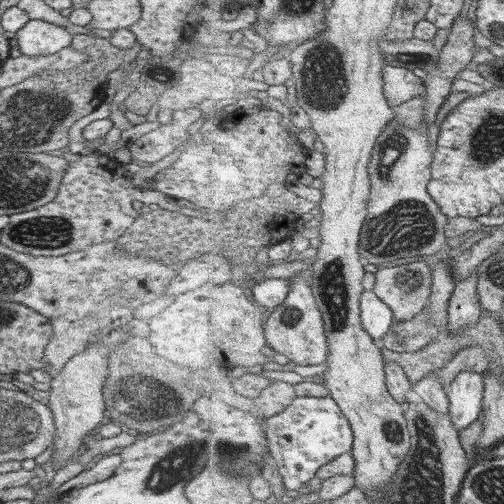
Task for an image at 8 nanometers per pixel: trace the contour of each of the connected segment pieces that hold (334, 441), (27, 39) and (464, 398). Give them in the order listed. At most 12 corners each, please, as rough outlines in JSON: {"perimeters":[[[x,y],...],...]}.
{"perimeters":[[[332,396],[296,397],[267,418],[288,490],[354,449]],[[28,19],[16,30],[21,55],[43,56],[70,46],[62,26]],[[463,370],[446,386],[457,430],[483,412],[485,374]]]}

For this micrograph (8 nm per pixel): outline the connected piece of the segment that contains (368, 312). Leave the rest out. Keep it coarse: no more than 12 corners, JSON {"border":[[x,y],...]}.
{"border":[[371,290],[362,293],[362,325],[379,343],[395,322]]}

